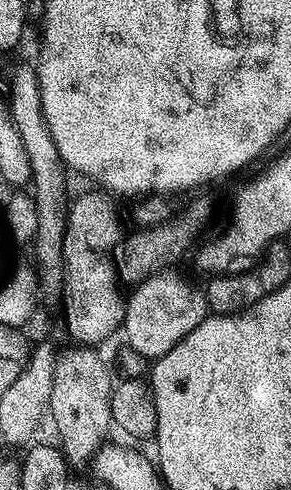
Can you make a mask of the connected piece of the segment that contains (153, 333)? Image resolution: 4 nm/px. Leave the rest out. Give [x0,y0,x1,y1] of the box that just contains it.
[123,270,207,358]

